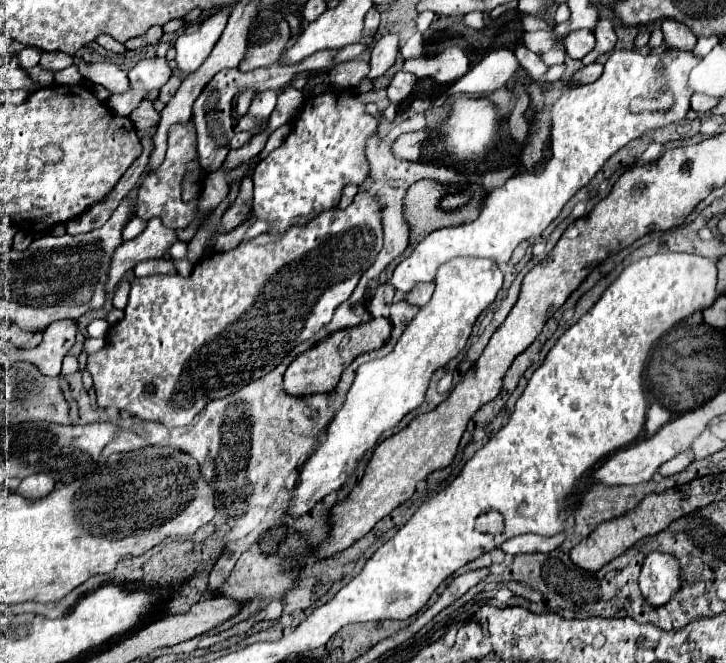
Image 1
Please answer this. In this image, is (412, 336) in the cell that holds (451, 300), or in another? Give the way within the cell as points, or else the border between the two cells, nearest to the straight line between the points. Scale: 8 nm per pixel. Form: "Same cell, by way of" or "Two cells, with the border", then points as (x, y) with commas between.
Same cell, by way of (445, 302)

